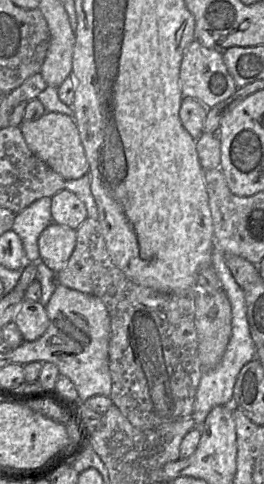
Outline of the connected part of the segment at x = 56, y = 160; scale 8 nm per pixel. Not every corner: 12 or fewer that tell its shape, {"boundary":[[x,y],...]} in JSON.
{"boundary":[[46,112],[20,128],[65,180],[89,165],[72,116]]}

